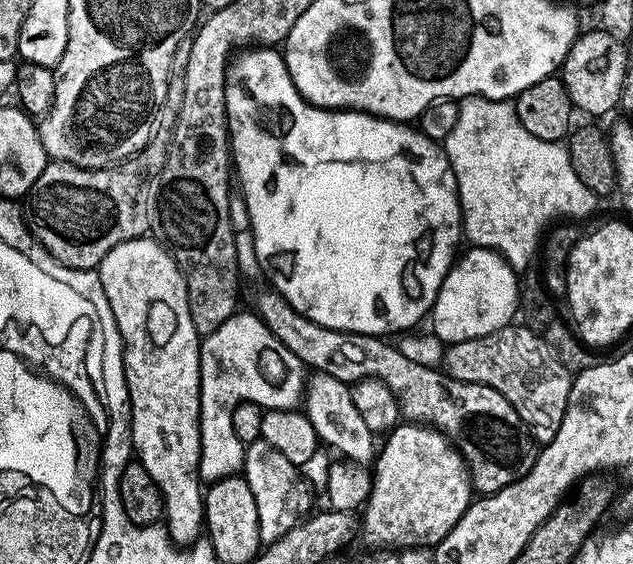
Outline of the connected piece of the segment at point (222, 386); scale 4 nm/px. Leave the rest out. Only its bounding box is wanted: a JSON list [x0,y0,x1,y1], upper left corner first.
[197,313,302,481]

